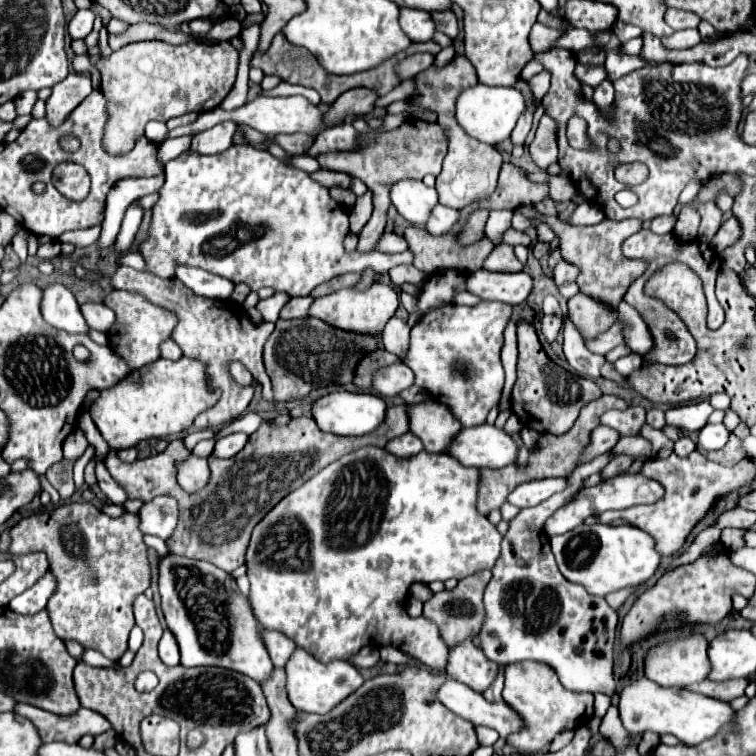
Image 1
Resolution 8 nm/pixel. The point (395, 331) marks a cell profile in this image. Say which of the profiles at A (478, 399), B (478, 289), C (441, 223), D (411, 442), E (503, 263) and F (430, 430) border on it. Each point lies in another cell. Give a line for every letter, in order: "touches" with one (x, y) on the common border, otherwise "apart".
A: touches (408, 343)
B: apart
C: apart
D: apart
E: apart
F: apart

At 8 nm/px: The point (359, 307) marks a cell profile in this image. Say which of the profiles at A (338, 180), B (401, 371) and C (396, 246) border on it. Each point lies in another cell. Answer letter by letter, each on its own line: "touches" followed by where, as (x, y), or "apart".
A: apart
B: apart
C: apart

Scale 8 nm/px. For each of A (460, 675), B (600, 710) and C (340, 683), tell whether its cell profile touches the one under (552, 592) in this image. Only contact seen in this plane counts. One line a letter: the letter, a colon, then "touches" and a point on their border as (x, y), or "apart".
A: touches (484, 654)
B: touches (603, 694)
C: apart

